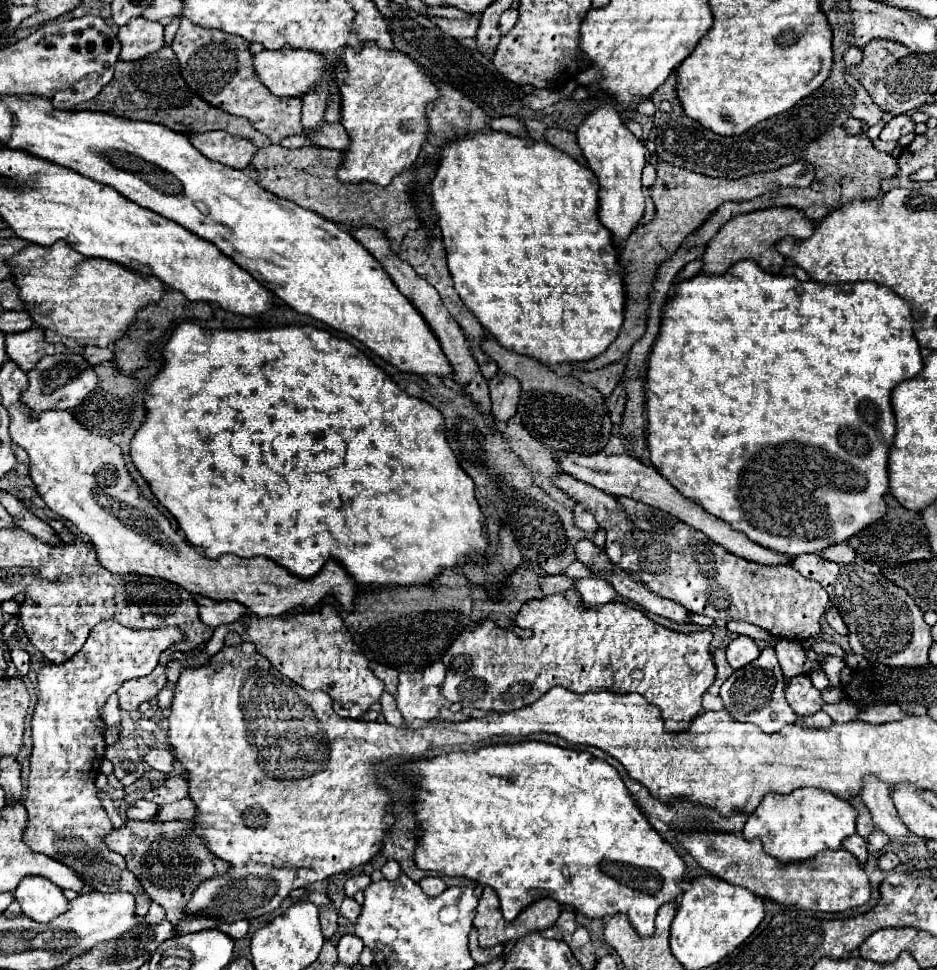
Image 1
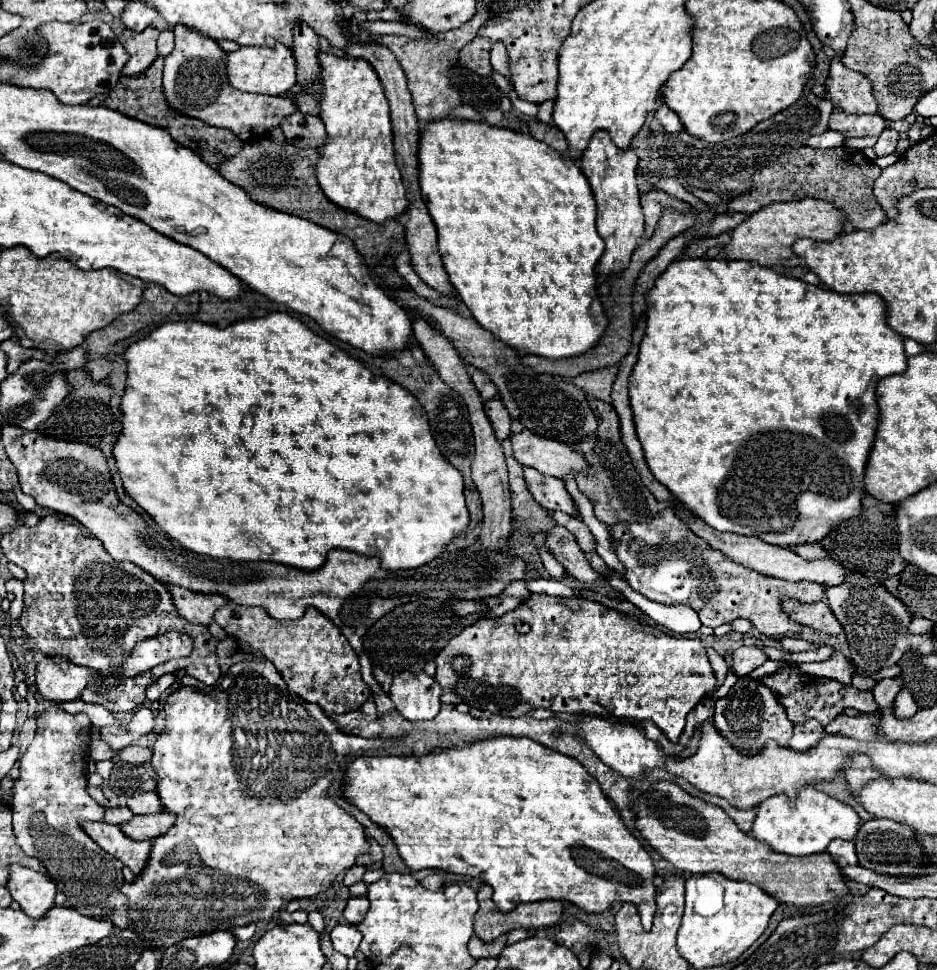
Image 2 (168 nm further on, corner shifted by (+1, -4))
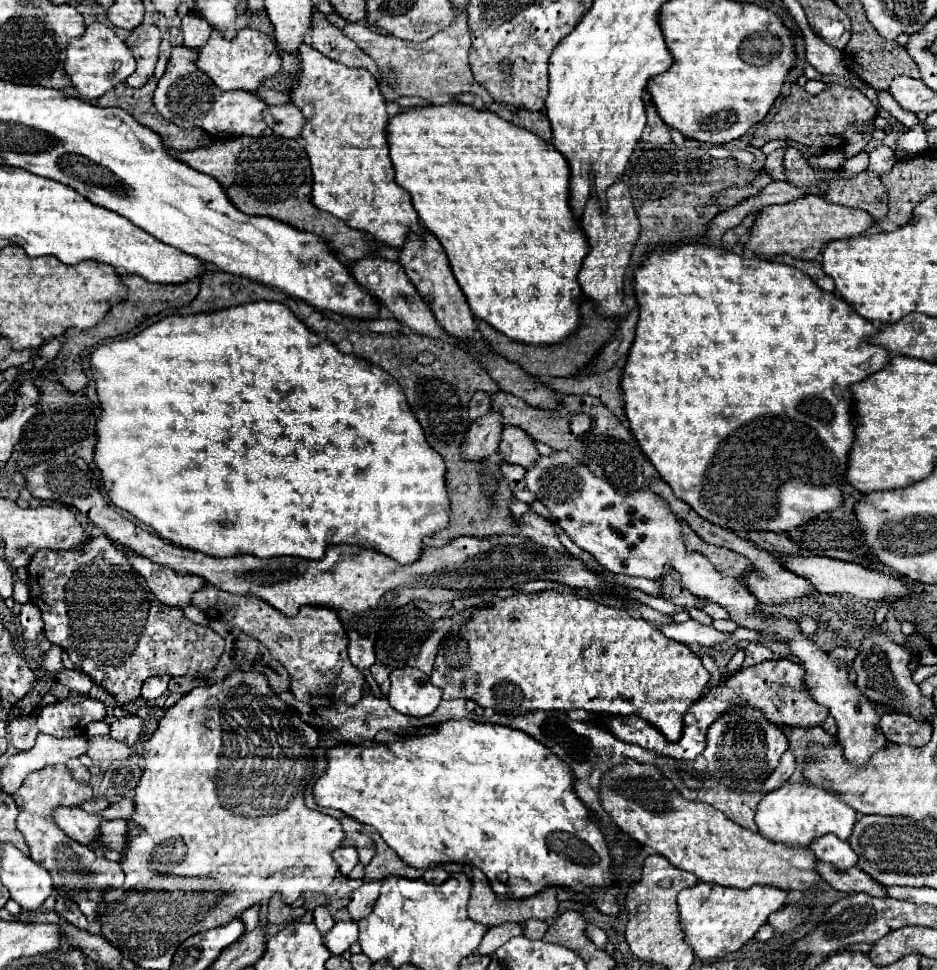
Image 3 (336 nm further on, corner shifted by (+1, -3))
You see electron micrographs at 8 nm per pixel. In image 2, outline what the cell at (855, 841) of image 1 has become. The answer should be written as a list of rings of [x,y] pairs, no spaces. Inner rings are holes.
[[[832,840],[826,848],[826,852],[836,860],[836,864],[840,868],[844,866],[856,866],[858,864],[858,856],[856,856],[856,848],[854,848],[854,842],[848,842],[848,840]]]

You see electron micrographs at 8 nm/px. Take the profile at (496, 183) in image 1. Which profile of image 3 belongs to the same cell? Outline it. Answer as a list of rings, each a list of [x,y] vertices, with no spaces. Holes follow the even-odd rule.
[[[462,103],[428,105],[428,107],[408,109],[408,111],[398,113],[388,123],[388,143],[390,143],[390,157],[392,157],[392,163],[396,169],[396,183],[412,195],[412,203],[414,203],[416,213],[420,215],[422,225],[428,227],[428,231],[432,231],[438,237],[438,241],[442,243],[442,247],[448,255],[448,261],[450,261],[450,269],[452,269],[462,293],[466,295],[466,301],[468,301],[472,313],[478,319],[486,321],[488,325],[496,327],[496,331],[504,333],[510,339],[516,339],[520,343],[556,345],[556,343],[562,343],[564,339],[568,339],[582,323],[582,317],[580,317],[582,287],[578,283],[578,273],[582,267],[582,259],[590,251],[590,243],[588,243],[588,237],[584,235],[580,221],[574,217],[574,211],[570,207],[570,167],[566,165],[568,161],[554,149],[554,145],[536,137],[534,133],[530,133],[522,127],[516,127],[516,125],[504,121],[502,117],[498,117],[496,113],[492,113],[488,109],[478,111],[478,109],[474,109],[470,105],[462,105]]]

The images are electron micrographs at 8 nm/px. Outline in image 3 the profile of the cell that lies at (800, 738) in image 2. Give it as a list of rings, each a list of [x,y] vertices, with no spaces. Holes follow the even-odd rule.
[[[788,749],[784,755],[782,755],[782,759],[780,759],[780,763],[778,763],[778,767],[774,769],[774,773],[764,781],[764,791],[772,791],[772,789],[778,789],[792,773],[794,773],[794,767],[796,767],[796,761],[794,761],[794,753]]]

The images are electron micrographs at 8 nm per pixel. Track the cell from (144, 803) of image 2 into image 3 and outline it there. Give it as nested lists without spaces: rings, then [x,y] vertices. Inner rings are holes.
[[[122,799],[122,801],[110,805],[100,815],[104,819],[128,819],[128,815],[132,815],[132,811],[136,811],[136,807],[132,807],[132,799]]]

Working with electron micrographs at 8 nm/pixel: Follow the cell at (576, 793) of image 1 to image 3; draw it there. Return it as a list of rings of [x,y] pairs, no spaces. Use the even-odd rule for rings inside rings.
[[[460,719],[460,721],[442,723],[432,733],[406,737],[404,741],[396,741],[388,745],[370,745],[370,747],[362,745],[358,747],[358,755],[354,755],[354,745],[332,747],[326,755],[328,755],[328,769],[314,785],[316,803],[322,807],[340,809],[346,815],[354,817],[356,821],[372,825],[384,837],[386,845],[394,849],[398,857],[410,867],[428,869],[432,865],[444,865],[448,861],[472,865],[472,867],[482,869],[482,873],[488,877],[496,895],[510,897],[510,899],[526,899],[550,887],[584,893],[584,891],[594,891],[594,889],[608,889],[614,883],[612,871],[610,871],[612,855],[610,855],[606,835],[600,823],[592,817],[590,809],[578,799],[576,789],[574,789],[576,777],[572,775],[572,767],[568,767],[568,763],[560,763],[560,759],[556,759],[556,755],[552,755],[548,747],[544,747],[542,743],[536,743],[536,739],[532,739],[530,735],[524,735],[524,731],[516,731],[504,725],[490,725],[490,723],[476,723],[470,719]]]

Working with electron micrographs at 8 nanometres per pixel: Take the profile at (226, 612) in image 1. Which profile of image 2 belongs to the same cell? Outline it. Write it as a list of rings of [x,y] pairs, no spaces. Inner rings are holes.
[[[166,586],[166,588],[172,594],[178,614],[190,622],[208,624],[216,608],[226,604],[226,598],[220,594],[202,594],[202,592],[194,592],[180,586]]]

